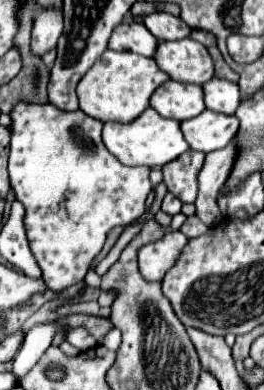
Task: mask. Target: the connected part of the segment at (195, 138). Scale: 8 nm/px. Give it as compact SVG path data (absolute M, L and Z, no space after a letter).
M205 109L197 117L181 121L181 131L193 151L209 153L223 149L237 135L239 121L235 115L223 115Z

